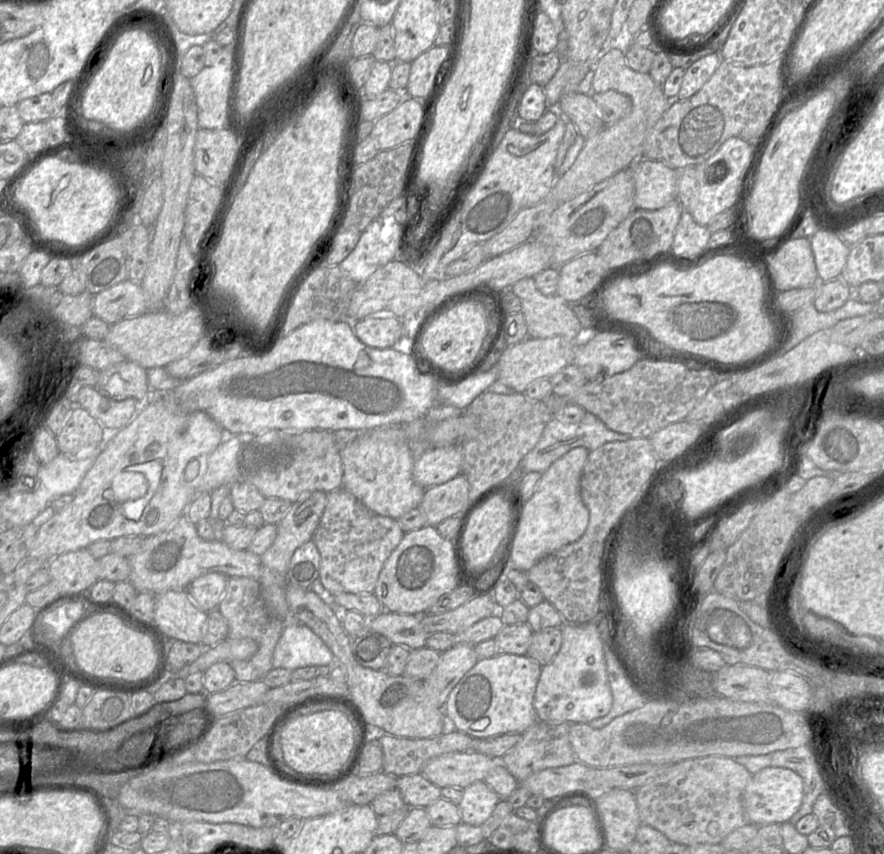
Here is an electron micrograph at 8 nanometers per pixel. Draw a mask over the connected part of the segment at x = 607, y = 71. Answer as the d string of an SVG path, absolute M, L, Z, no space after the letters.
M606 49L602 53L593 67L590 94L615 90L631 99L632 110L629 115L612 126L605 126L601 132L586 139L573 165L553 185L550 198L558 204L591 190L595 185L636 162L641 157L642 146L647 136L669 108L671 100L665 97L662 87L653 81L649 73L632 70L627 64L625 51L626 49Z

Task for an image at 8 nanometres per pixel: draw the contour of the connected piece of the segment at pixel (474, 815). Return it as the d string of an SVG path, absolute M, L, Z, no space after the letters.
M485 781L472 783L463 789L463 797L458 804L461 823L480 826L500 800L499 795Z

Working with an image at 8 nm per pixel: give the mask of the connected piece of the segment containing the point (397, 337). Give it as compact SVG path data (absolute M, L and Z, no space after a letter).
M370 315L353 322L353 330L363 344L375 349L398 346L402 339L402 323L396 317Z

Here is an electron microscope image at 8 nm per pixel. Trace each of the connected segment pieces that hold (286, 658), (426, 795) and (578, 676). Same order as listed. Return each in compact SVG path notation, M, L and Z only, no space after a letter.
M293 620L285 623L274 649L273 668L293 671L306 666L329 666L333 662L331 650L309 627Z
M422 773L396 777L396 789L407 807L427 808L441 797L440 788Z
M595 622L564 624L562 644L551 662L541 668L533 706L537 720L550 724L589 723L609 713L612 693L608 681L604 642Z

